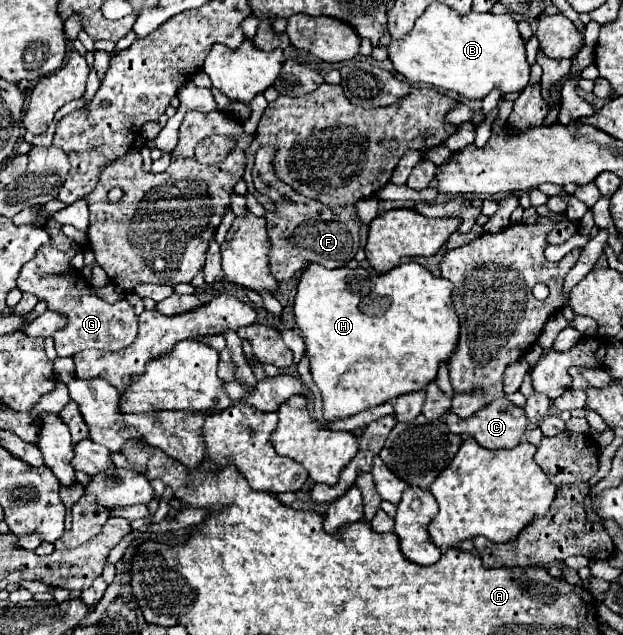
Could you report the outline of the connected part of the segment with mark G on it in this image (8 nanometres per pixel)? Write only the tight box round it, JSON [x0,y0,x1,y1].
[18,218,136,356]

